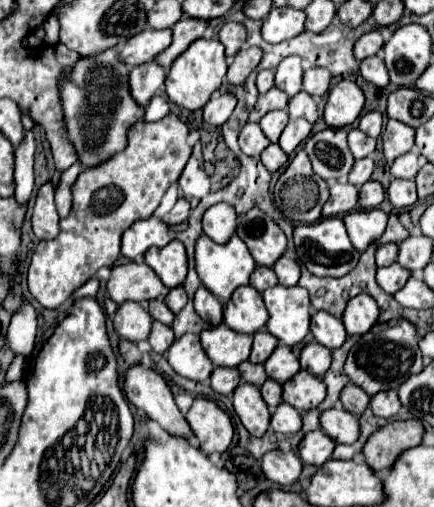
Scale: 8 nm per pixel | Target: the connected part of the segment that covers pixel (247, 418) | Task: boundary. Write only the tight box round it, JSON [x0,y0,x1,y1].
[234,384,272,436]

